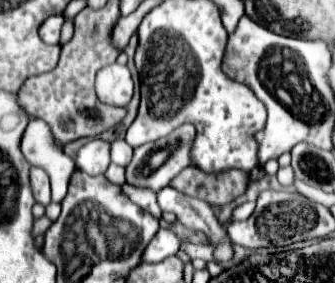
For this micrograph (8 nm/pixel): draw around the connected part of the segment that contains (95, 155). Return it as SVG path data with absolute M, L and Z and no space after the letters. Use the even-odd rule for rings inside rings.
M91 139L87 145L79 149L75 167L81 171L87 171L89 175L101 175L107 171L111 159L109 159L109 143L101 139Z

